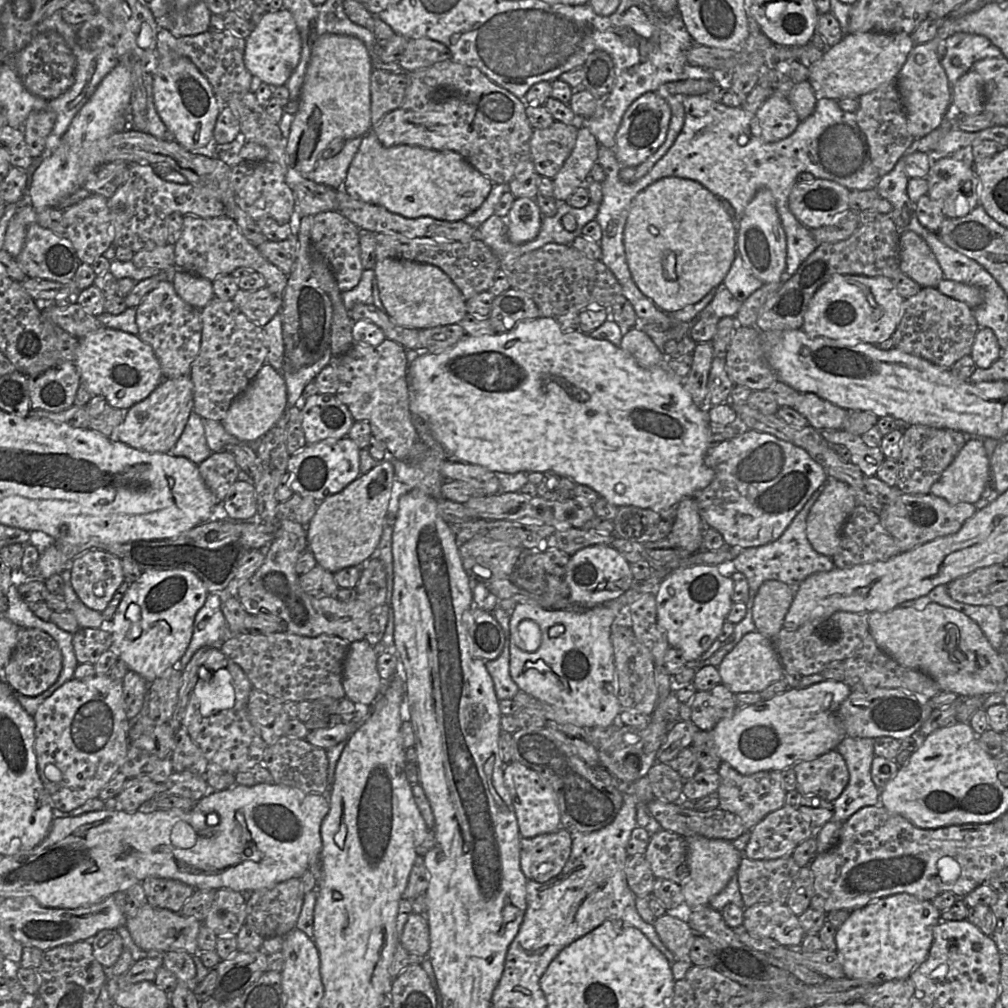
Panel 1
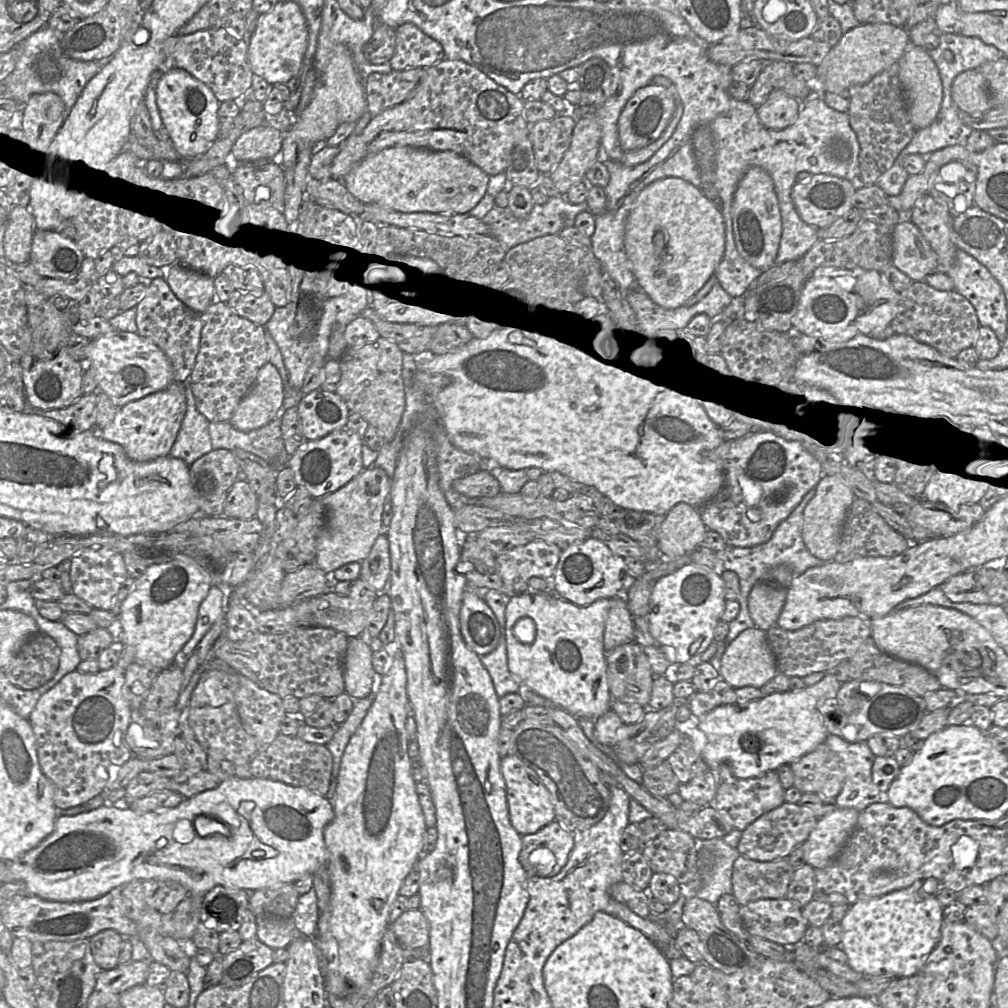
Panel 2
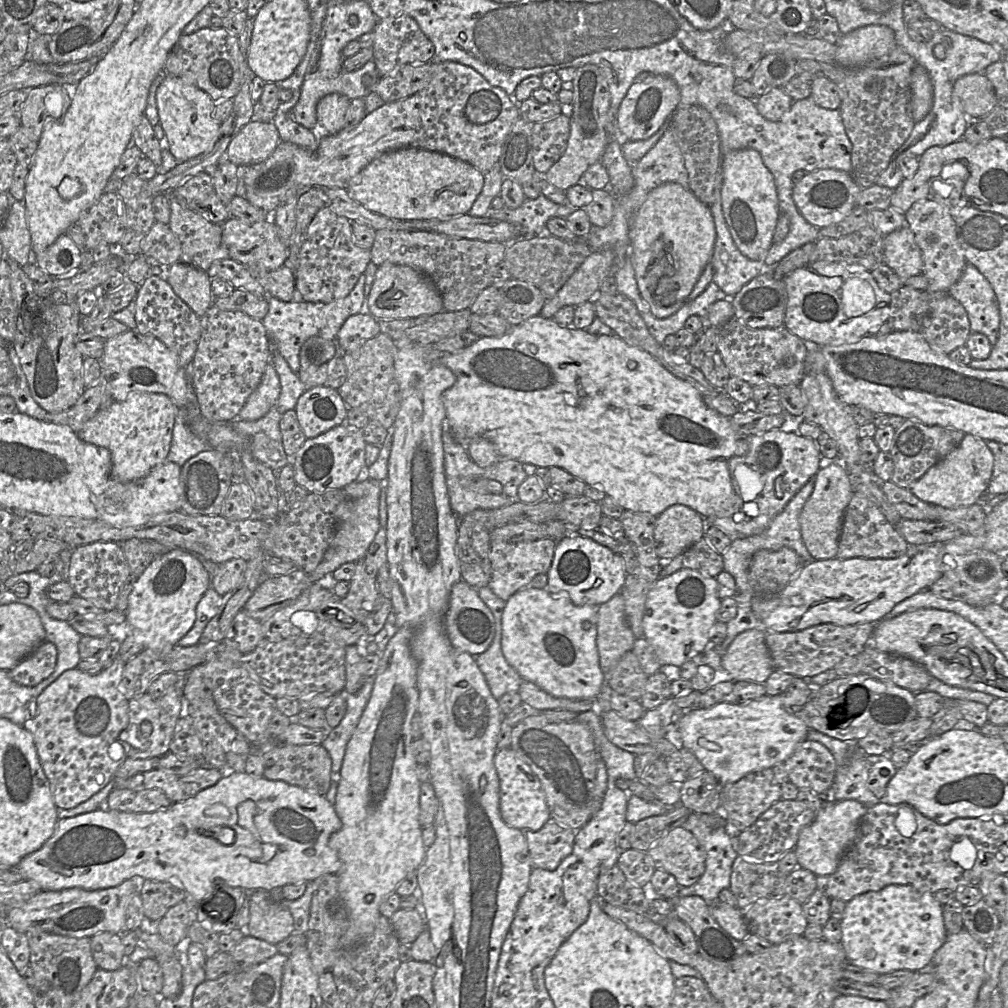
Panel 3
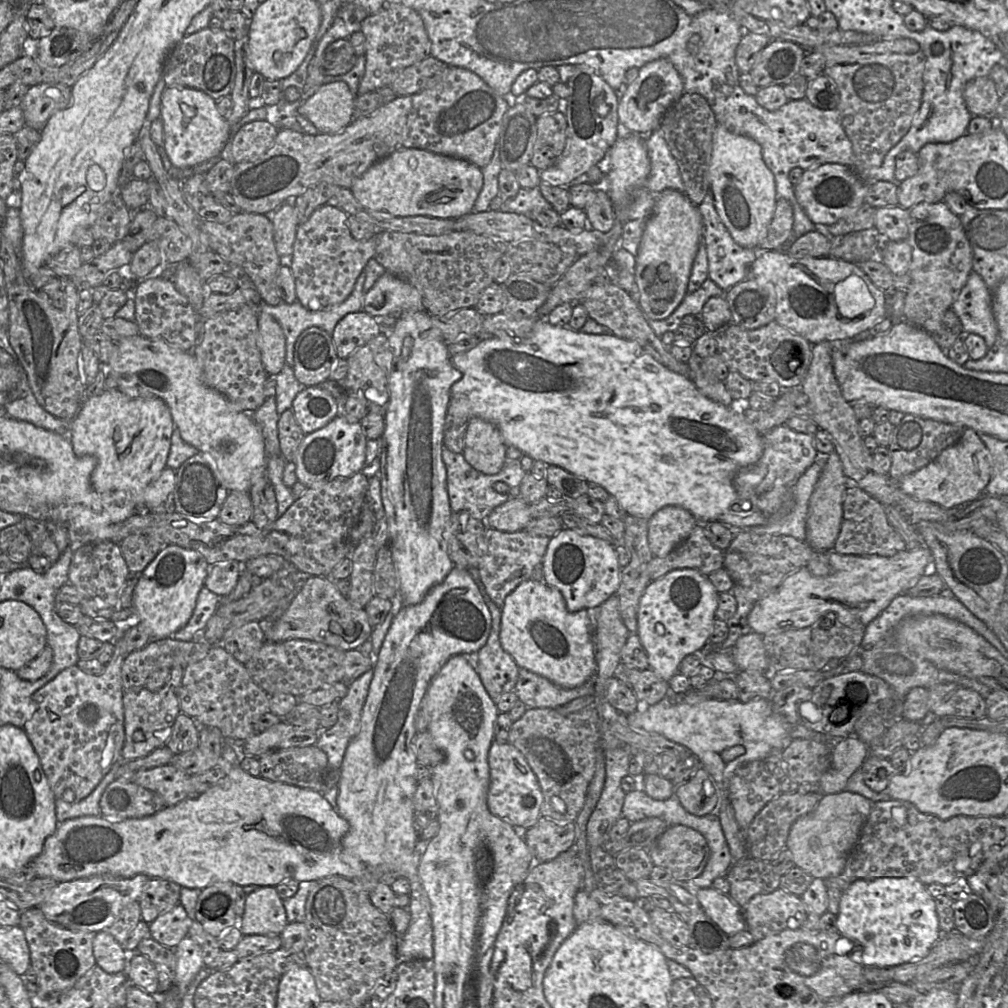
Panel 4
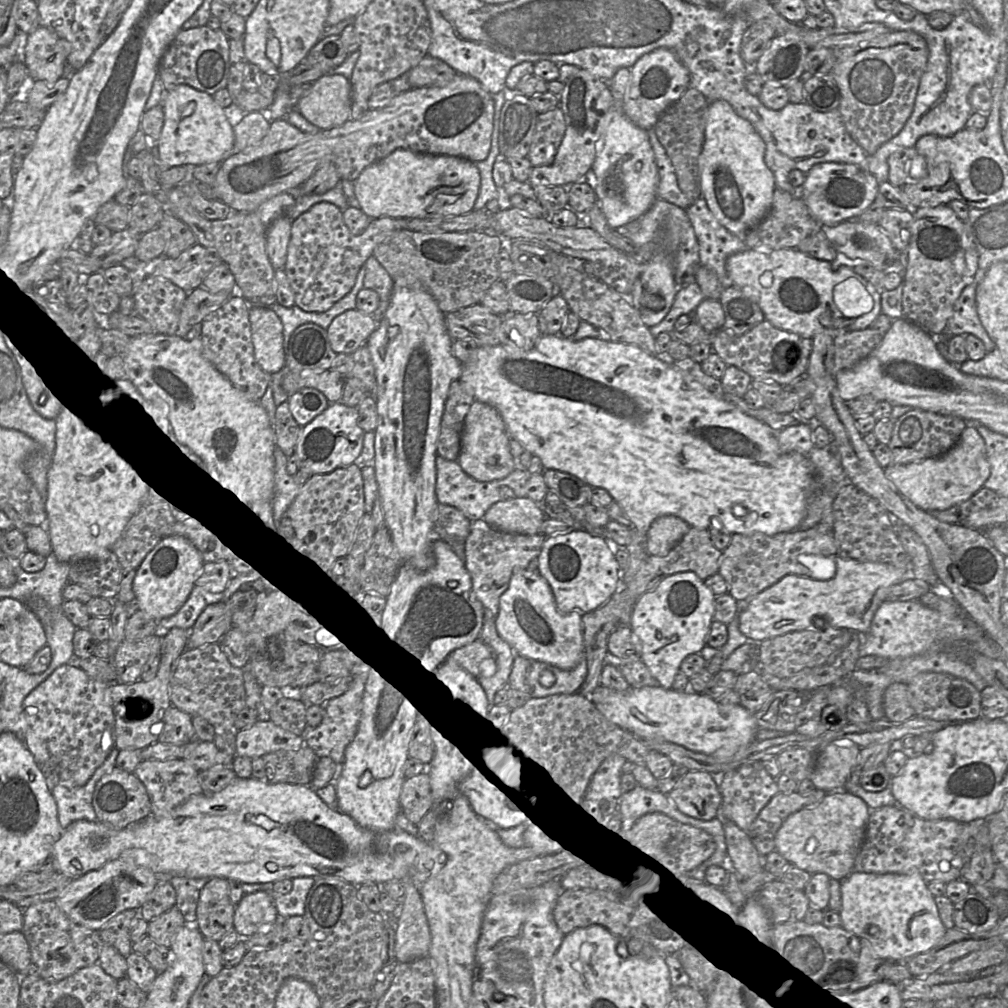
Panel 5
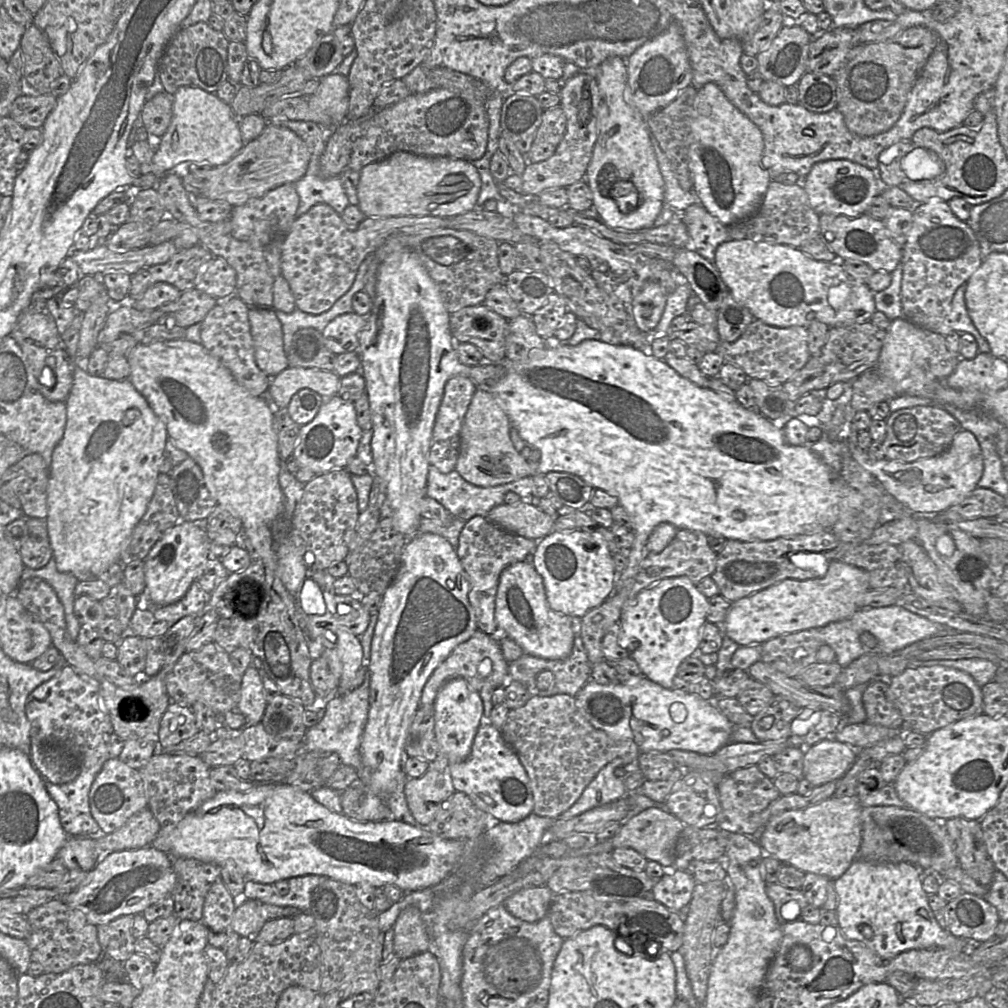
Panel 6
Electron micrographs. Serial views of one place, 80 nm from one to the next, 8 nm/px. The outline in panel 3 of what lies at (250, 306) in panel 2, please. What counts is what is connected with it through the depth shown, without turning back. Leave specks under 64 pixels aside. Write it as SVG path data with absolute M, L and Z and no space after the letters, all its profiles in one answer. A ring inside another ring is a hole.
M234 289L227 297L214 298L213 305L222 310L244 312L260 321L263 320L269 309L266 296L258 296L244 289Z

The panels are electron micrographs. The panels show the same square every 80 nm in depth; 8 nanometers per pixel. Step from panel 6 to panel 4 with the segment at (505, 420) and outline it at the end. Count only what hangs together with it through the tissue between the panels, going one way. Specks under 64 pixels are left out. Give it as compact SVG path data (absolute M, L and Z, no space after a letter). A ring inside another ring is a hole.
M472 417L467 425L463 456L477 471L494 475L506 463L507 444L500 430L492 423Z

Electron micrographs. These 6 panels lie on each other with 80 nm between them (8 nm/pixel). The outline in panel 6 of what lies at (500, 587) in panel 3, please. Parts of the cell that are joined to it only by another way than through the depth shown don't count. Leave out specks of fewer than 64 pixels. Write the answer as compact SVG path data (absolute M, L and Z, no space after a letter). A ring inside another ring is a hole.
M474 516L465 523L456 553L469 578L468 601L475 611L477 630L494 637L498 635L495 599L500 575L508 566L525 561L530 553L534 553L537 542L508 532L487 517Z

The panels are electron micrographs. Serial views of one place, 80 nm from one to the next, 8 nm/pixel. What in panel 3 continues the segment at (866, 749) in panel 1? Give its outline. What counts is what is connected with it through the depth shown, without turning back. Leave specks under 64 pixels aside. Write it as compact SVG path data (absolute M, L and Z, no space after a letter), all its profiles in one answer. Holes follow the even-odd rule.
M809 730L807 739L827 747L837 763L834 781L835 801L856 800L872 807L881 802L867 787L867 754L859 747L858 740L841 741L815 730Z

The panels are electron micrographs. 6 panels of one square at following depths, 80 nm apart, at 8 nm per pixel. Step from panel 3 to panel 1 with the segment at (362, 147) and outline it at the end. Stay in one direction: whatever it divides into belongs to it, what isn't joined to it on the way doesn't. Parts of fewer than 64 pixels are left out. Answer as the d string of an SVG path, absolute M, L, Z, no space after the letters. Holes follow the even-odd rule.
M453 60L406 73L408 86L402 105L371 128L381 144L452 150L494 184L508 184L517 164L530 157L534 129L527 118L524 100L494 83L478 68Z

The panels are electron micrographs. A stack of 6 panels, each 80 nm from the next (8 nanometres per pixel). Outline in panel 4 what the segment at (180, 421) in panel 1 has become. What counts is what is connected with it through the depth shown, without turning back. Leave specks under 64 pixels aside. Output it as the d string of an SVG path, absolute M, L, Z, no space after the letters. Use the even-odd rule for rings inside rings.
M112 389L84 399L77 414L68 421L68 438L77 456L96 457L97 465L91 475L91 484L103 508L100 512L82 505L59 505L54 508L54 518L58 524L64 524L73 552L74 547L97 541L100 529L144 512L145 490L167 467L173 430L170 409L160 398L133 398Z

